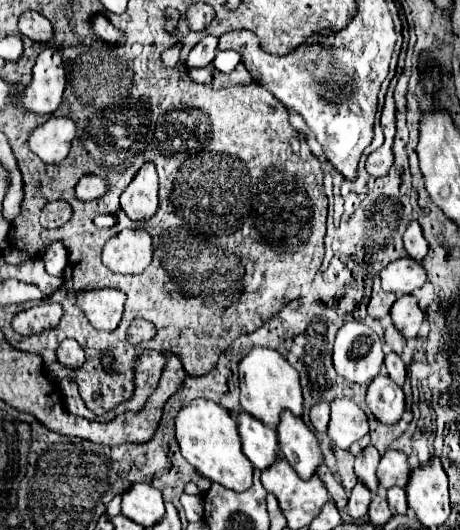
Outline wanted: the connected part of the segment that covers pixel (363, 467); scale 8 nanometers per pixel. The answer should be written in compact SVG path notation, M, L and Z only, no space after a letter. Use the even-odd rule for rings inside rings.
M368 446L360 456L356 456L356 462L354 462L354 472L356 472L358 480L370 492L376 492L376 488L378 488L378 478L376 478L378 462L380 462L380 454L374 446Z

